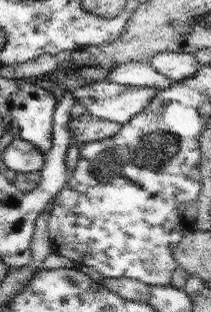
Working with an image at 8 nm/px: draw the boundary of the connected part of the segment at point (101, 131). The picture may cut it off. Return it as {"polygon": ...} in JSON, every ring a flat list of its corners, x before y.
{"polygon":[[87,112,77,118,71,116,68,126,73,140,81,145,111,138,123,129,120,123,97,119]]}

